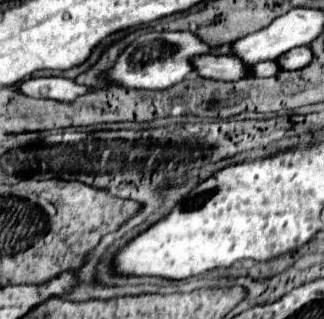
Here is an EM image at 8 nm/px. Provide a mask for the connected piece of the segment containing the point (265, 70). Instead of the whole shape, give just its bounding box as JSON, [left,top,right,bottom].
[253,60,279,78]

